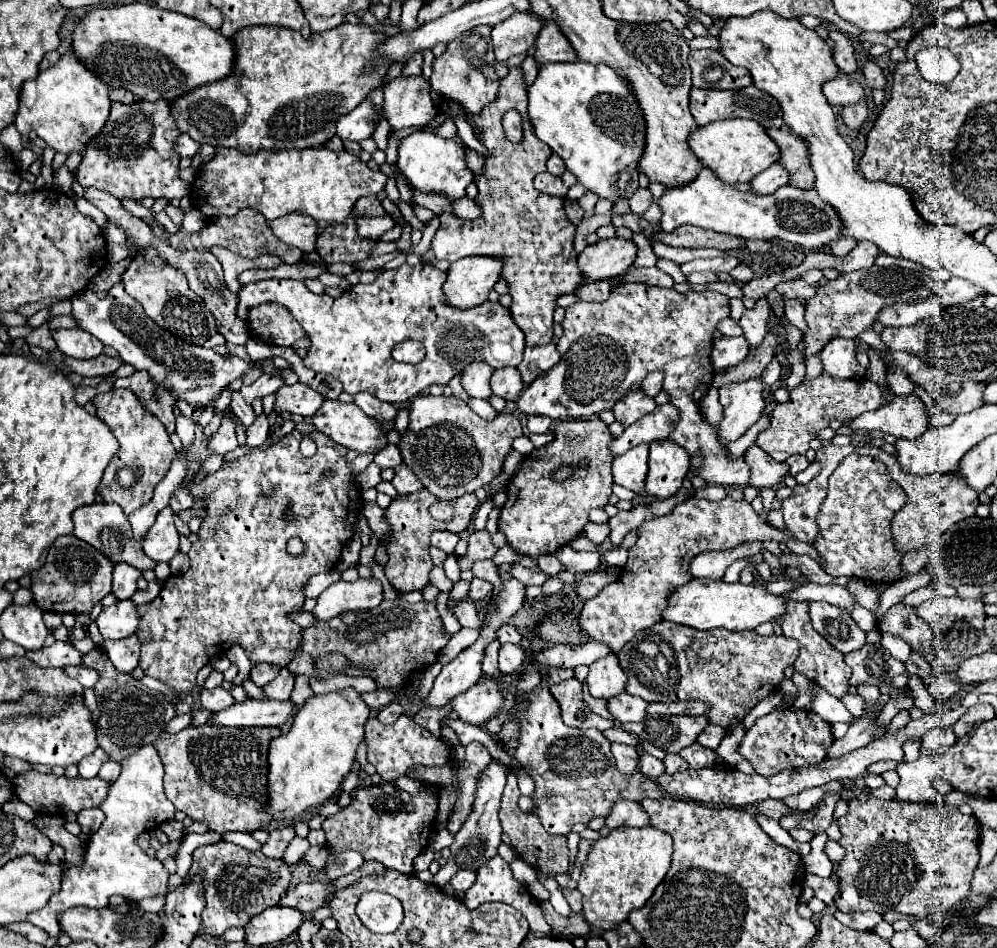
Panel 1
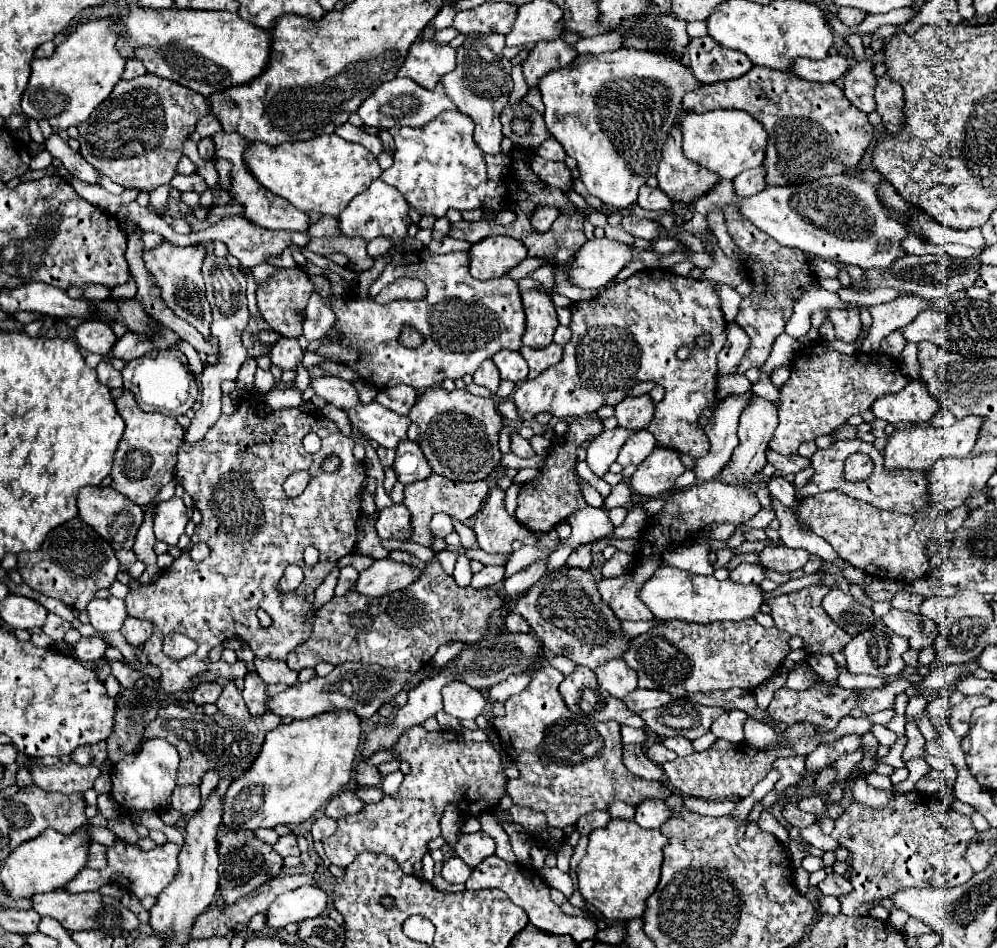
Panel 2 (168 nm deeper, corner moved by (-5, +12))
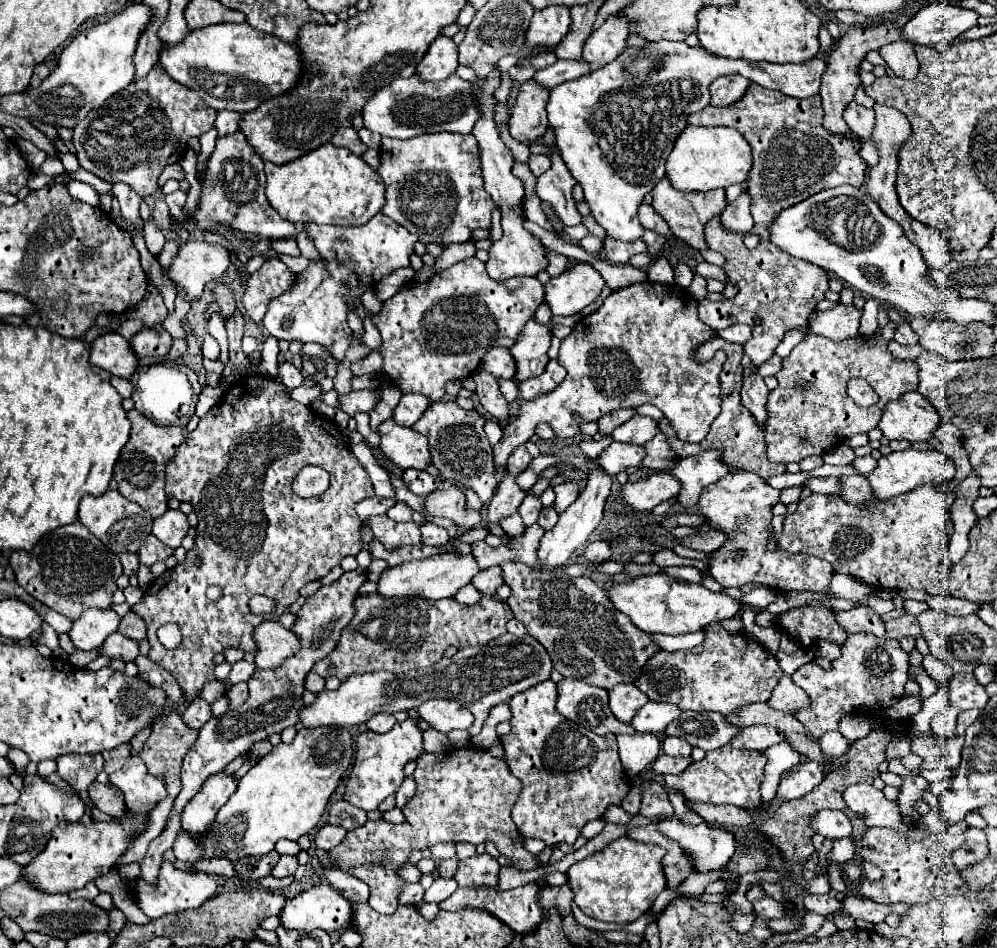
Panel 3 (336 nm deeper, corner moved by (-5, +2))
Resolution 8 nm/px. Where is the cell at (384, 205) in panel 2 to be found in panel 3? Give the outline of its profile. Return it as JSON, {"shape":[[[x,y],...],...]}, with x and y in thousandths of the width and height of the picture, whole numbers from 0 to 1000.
{"shape":[[[378,225],[362,239],[334,239],[334,237],[306,237],[320,273],[312,273],[310,282],[296,290],[296,301],[272,315],[264,345],[270,353],[290,360],[316,360],[332,368],[332,377],[340,383],[352,366],[352,347],[348,343],[350,328],[358,328],[362,311],[376,303],[386,290],[396,284],[410,282],[410,271],[416,267],[418,250],[394,235],[384,225]]]}

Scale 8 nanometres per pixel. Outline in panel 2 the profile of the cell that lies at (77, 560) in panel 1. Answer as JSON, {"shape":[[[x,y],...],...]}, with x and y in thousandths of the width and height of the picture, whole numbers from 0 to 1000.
{"shape":[[[79,545],[53,558],[39,581],[19,583],[17,592],[17,602],[31,621],[59,632],[77,645],[87,640],[87,636],[95,630],[95,623],[109,621],[119,600],[113,577]]]}

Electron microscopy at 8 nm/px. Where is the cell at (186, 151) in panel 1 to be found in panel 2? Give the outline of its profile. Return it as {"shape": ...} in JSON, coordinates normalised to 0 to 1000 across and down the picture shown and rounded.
{"shape":[[[206,121],[206,123],[198,130],[196,140],[198,140],[200,145],[212,145],[212,142],[218,140],[220,136],[222,136],[222,132],[218,130],[218,126],[216,126],[214,121]]]}

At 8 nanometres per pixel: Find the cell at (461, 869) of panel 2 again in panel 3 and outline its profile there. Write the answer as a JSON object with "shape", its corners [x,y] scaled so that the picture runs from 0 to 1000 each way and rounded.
{"shape":[[[438,925],[434,929],[434,934],[426,940],[424,953],[440,953],[440,950],[448,948],[456,938],[458,938],[458,931],[454,931],[454,927],[442,927],[442,925]]]}

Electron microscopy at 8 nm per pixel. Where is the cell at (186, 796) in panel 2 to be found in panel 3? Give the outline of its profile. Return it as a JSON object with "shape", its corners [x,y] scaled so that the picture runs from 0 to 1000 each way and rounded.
{"shape":[[[358,598],[356,602],[344,604],[336,615],[320,619],[308,632],[308,636],[302,640],[302,645],[298,647],[298,655],[292,661],[292,666],[302,676],[302,687],[298,687],[296,691],[286,695],[286,699],[282,699],[276,706],[256,708],[252,712],[252,716],[250,716],[250,737],[242,746],[230,748],[222,756],[212,756],[200,769],[200,777],[198,777],[198,782],[194,786],[194,792],[190,792],[186,796],[186,801],[184,801],[184,807],[182,807],[184,832],[176,843],[170,866],[165,870],[165,877],[157,885],[151,887],[151,891],[147,896],[147,902],[141,908],[141,923],[139,925],[145,931],[149,931],[149,934],[157,931],[159,915],[163,910],[163,900],[168,896],[172,896],[174,885],[178,883],[178,877],[182,874],[182,855],[184,855],[186,847],[190,847],[190,843],[194,843],[194,839],[198,839],[198,834],[202,832],[202,826],[210,818],[226,811],[234,801],[238,801],[242,794],[252,790],[252,786],[256,786],[258,782],[266,782],[272,775],[282,773],[286,767],[296,767],[300,763],[300,752],[306,746],[306,742],[304,742],[306,714],[312,708],[312,704],[320,695],[326,695],[334,687],[334,682],[338,680],[338,674],[342,672],[342,666],[354,653],[354,647],[356,647],[354,636],[360,630],[360,619],[366,613],[368,613],[368,602]]]}

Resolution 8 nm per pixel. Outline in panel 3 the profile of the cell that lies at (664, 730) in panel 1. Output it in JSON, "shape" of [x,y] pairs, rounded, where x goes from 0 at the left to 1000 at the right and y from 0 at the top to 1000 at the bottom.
{"shape":[[[685,750],[667,769],[667,775],[685,777],[693,788],[703,788],[707,792],[729,786],[741,773],[743,769],[739,765],[733,765],[725,754],[709,750],[699,750],[699,752]]]}

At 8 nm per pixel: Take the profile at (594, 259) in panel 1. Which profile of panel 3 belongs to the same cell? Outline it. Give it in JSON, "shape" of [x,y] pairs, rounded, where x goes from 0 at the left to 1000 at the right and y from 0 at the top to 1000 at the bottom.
{"shape":[[[579,277],[547,299],[547,320],[553,332],[577,332],[593,322],[605,303],[605,292],[591,277]]]}

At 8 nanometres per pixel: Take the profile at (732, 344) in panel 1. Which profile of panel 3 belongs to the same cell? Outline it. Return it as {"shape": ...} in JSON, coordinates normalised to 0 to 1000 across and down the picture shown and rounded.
{"shape":[[[721,355],[709,360],[707,364],[703,364],[699,370],[705,372],[705,374],[715,374],[719,368],[725,368],[729,372],[729,381],[725,383],[725,391],[721,396],[723,400],[723,436],[721,440],[713,446],[713,453],[711,453],[711,459],[703,465],[703,467],[683,467],[677,459],[675,459],[675,453],[671,450],[671,444],[665,440],[663,442],[663,448],[661,453],[667,457],[669,461],[669,467],[671,472],[675,474],[675,478],[679,482],[693,482],[693,480],[699,480],[699,478],[705,478],[705,476],[711,476],[711,474],[719,474],[723,478],[723,486],[733,495],[733,497],[751,497],[751,499],[757,499],[765,505],[771,505],[775,501],[781,501],[781,499],[787,499],[789,493],[787,488],[775,488],[769,484],[769,478],[767,478],[767,463],[765,463],[765,453],[759,448],[759,444],[755,444],[755,438],[743,427],[743,419],[741,419],[741,410],[743,410],[743,396],[745,396],[745,387],[743,387],[743,374],[745,374],[745,366],[743,364],[737,364],[737,362],[729,362]]]}

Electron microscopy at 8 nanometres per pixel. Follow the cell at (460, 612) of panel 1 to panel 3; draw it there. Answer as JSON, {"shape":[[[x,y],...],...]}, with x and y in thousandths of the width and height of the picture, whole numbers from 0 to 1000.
{"shape":[[[380,626],[362,628],[356,636],[356,653],[346,661],[336,687],[318,697],[314,708],[322,714],[336,712],[346,718],[354,710],[392,708],[406,710],[438,699],[450,680],[458,685],[486,680],[488,676],[509,668],[507,657],[515,651],[507,634],[484,630],[482,636],[466,640],[456,632],[430,634],[422,630],[384,630]]]}

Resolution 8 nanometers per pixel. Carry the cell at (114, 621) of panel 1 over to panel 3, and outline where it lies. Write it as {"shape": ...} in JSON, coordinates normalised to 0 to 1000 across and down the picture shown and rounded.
{"shape":[[[109,642],[109,645],[85,645],[77,655],[73,655],[69,664],[69,674],[79,687],[91,687],[95,682],[101,682],[107,670],[117,666],[121,651]]]}

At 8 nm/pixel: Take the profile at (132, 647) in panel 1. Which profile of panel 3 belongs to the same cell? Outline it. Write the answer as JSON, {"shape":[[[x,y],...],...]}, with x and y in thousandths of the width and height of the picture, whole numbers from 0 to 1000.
{"shape":[[[129,645],[123,653],[121,653],[121,657],[119,657],[119,664],[117,664],[121,670],[125,670],[125,672],[131,672],[131,674],[137,674],[137,676],[141,676],[141,674],[145,674],[147,672],[147,661],[145,661],[145,655],[137,649],[137,647],[133,647],[133,645]]]}

